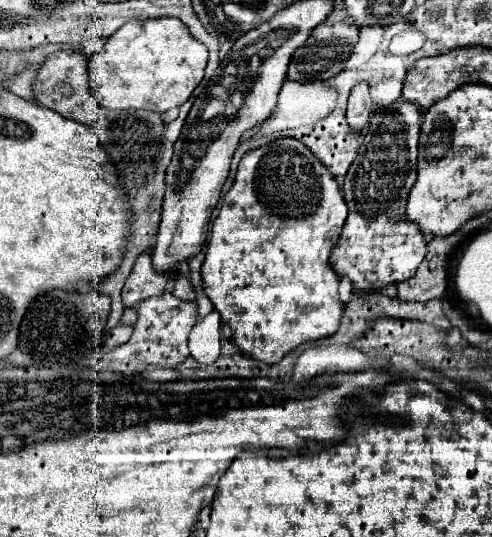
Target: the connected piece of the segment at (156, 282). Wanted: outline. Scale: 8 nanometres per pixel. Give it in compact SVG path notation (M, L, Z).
M151 251L137 257L131 275L123 287L123 305L135 307L139 301L161 295L167 287L167 273L157 273L151 261Z

